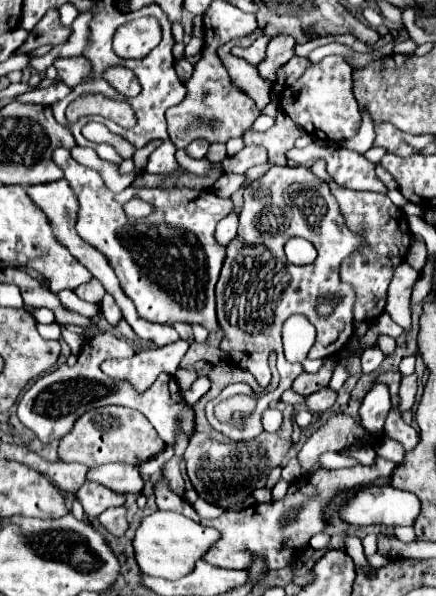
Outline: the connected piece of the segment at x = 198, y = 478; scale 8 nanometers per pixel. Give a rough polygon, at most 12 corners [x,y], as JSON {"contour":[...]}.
{"contour":[[293,405],[275,433],[235,443],[195,411],[187,475],[207,501],[265,487],[291,449]]}

